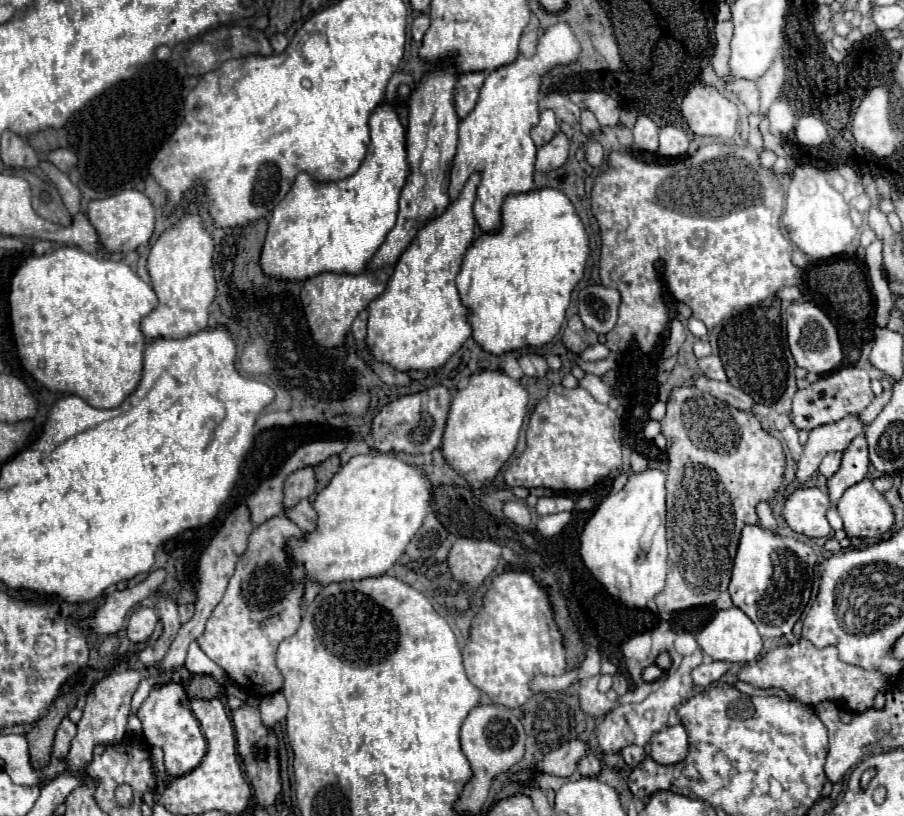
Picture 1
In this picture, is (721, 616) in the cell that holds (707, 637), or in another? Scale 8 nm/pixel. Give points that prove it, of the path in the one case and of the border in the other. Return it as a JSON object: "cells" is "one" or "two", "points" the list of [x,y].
{"cells":"one","points":[[718,628]]}

